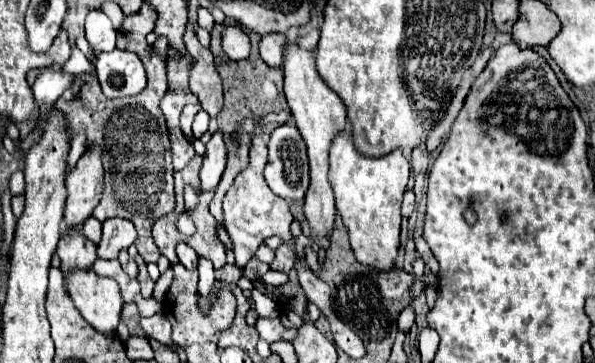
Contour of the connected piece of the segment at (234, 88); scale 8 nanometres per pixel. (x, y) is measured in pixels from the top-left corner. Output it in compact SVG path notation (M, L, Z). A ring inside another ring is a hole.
M226 19L224 23L216 23L212 33L210 33L212 35L210 51L214 53L214 63L216 63L216 69L222 77L222 83L224 83L224 107L222 107L222 111L216 119L218 119L218 131L224 135L226 149L228 149L226 171L224 171L224 175L222 175L222 179L220 179L220 183L214 191L214 199L210 203L210 213L216 217L216 221L220 225L224 223L224 219L222 219L222 199L224 199L228 187L232 185L236 173L240 173L248 167L248 151L250 151L250 143L252 143L252 137L254 137L254 127L262 125L264 133L272 133L276 127L284 125L292 117L290 107L286 105L284 91L282 91L284 71L282 71L282 67L268 67L262 61L262 57L258 53L260 35L248 31L250 41L252 41L252 53L250 53L248 59L232 61L232 59L226 57L226 53L222 51L222 45L220 45L220 37L222 37L222 29L226 29L228 21L230 19Z

